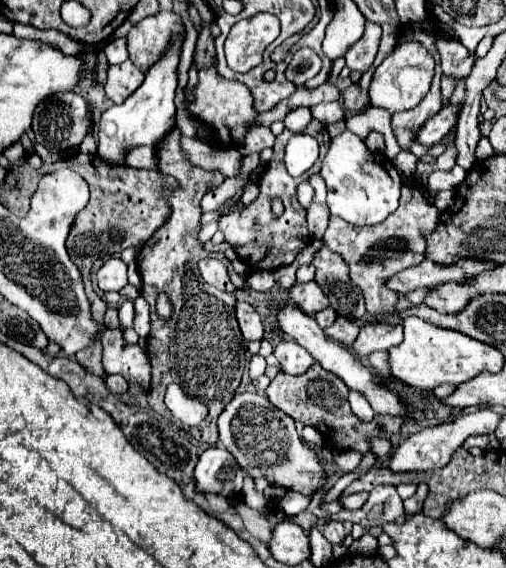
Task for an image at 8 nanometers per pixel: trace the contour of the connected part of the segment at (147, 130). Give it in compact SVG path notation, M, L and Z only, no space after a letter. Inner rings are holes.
M172 42L170 50L164 54L160 62L156 62L148 72L144 84L120 106L112 106L102 114L100 132L98 132L98 154L104 162L124 164L124 154L132 150L132 146L156 146L172 126L176 126L176 68L180 60L180 42Z

